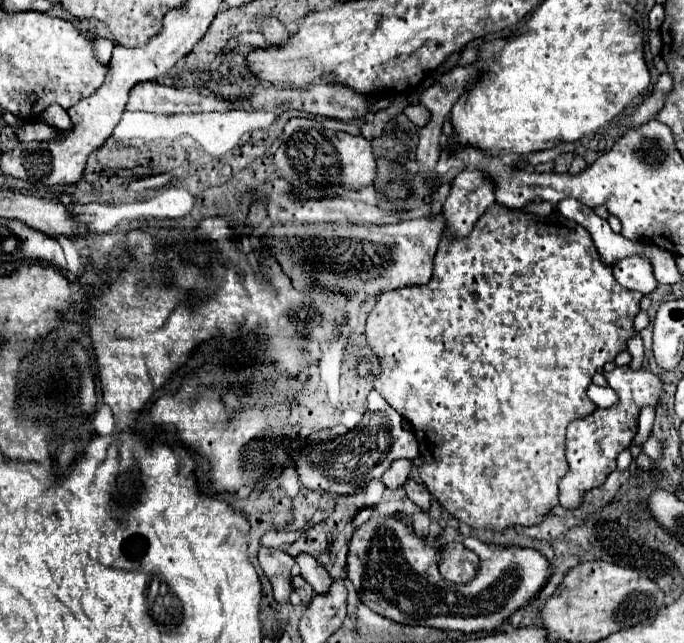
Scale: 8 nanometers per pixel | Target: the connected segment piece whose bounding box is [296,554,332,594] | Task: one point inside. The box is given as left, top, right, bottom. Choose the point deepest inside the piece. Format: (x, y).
(316, 575)

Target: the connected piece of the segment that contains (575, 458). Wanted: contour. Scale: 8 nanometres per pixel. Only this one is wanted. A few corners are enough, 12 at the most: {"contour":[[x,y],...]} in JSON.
{"contour":[[648,368],[604,372],[618,404],[574,420],[560,504],[580,506],[630,446],[662,380]]}

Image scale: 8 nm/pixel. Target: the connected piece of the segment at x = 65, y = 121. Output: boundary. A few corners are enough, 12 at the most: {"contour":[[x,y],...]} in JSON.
{"contour":[[58,104],[38,118],[58,130],[70,130],[70,117]]}

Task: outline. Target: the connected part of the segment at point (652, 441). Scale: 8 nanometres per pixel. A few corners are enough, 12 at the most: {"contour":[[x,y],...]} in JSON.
{"contour":[[648,438],[642,446],[646,456],[660,458],[662,444],[656,438]]}

